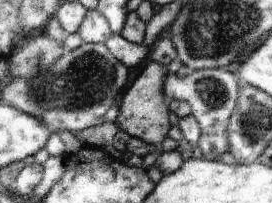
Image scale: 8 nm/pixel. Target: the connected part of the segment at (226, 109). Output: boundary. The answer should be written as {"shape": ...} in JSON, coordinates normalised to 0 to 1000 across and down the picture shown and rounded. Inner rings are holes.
{"shape":[[[754,335],[710,345],[680,379],[658,379],[647,360],[618,360],[603,458],[621,488],[688,498],[702,522],[702,562],[717,571],[735,626],[732,695],[743,773],[776,793],[805,798],[813,764],[842,744],[842,616],[846,576],[871,527],[875,458],[886,414],[868,355],[820,335]]]}

